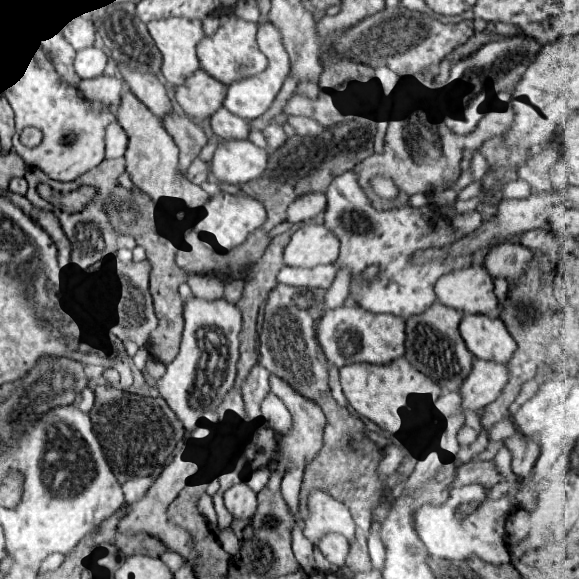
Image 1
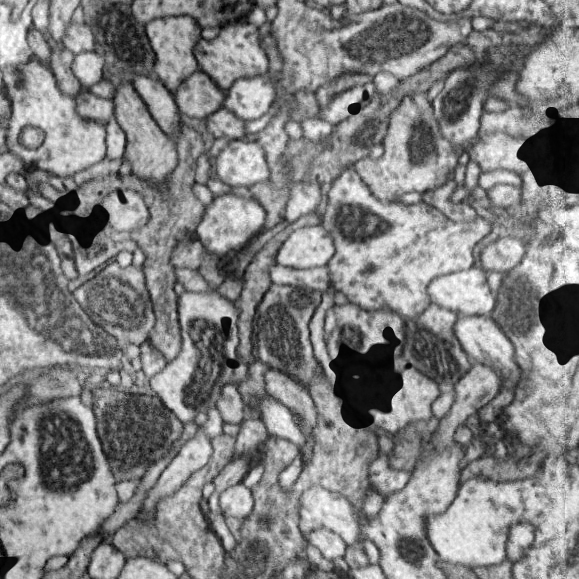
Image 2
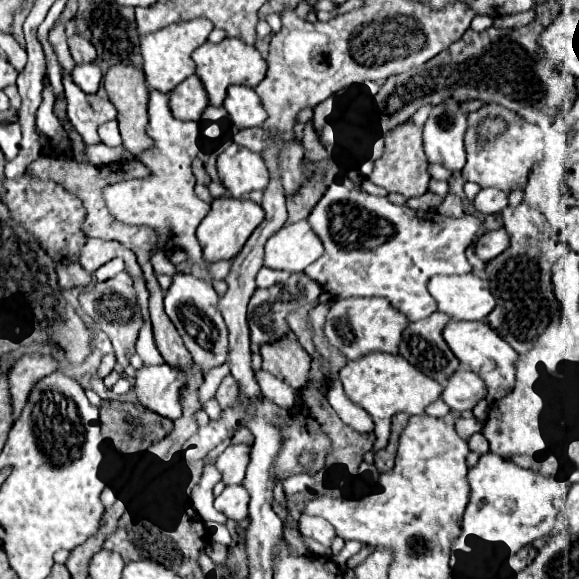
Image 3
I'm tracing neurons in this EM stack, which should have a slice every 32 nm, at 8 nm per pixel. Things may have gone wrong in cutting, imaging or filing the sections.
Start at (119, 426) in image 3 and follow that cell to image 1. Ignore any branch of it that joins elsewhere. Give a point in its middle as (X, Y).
(136, 433)

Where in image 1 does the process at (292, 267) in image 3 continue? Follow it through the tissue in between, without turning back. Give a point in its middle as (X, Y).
(314, 245)

